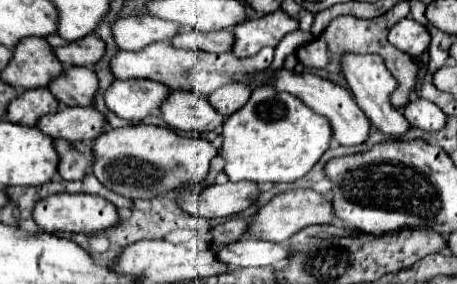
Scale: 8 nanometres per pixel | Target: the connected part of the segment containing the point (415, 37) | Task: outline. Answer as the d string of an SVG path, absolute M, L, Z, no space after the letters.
M408 16L408 18L404 18L402 22L398 22L398 24L394 24L390 28L388 42L392 46L396 46L398 50L402 50L402 52L410 54L412 58L416 58L416 56L420 56L428 48L430 34L428 34L428 30L422 24L414 22Z

